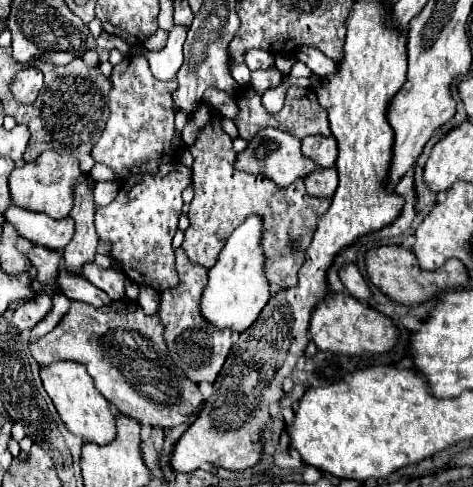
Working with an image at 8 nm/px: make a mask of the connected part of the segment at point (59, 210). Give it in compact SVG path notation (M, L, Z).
M44 151L36 161L24 163L24 167L16 167L10 175L10 195L12 203L18 207L24 207L26 211L44 213L52 219L68 217L72 211L72 191L76 189L76 183L80 183L80 163L76 163L76 157L72 155L60 155L56 151Z

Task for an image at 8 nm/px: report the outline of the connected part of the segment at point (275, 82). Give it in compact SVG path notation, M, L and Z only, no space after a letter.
M274 69L272 71L254 71L250 85L258 95L264 95L266 89L278 87L282 83L282 77L284 75L280 71L274 71Z

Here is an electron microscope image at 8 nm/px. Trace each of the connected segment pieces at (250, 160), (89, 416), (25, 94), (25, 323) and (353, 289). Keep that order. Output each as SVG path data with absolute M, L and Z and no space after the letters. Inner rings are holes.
M268 127L264 131L260 131L250 141L250 145L248 145L248 149L244 153L238 155L236 169L244 171L244 173L260 173L260 175L266 175L278 187L288 187L296 179L306 179L308 173L312 173L312 171L316 171L320 167L316 167L316 163L312 163L312 159L308 159L306 155L302 155L302 151L300 151L300 139L296 139L294 135L286 135L280 129L270 129Z
M74 361L52 363L40 369L40 377L46 393L50 395L60 419L64 421L70 433L82 437L86 443L88 441L96 445L112 443L112 439L116 437L116 417L110 411L110 403L96 391L92 377L88 375L82 363L74 363Z
M35 67L19 71L10 83L10 91L14 99L22 103L34 103L40 87L44 85L44 75Z
M42 291L36 293L32 299L24 301L20 307L16 307L10 321L18 331L24 333L30 331L38 321L42 321L50 309L52 309L52 297L48 295L48 291Z
M346 265L340 269L340 279L346 285L346 289L350 291L352 297L360 299L360 301L368 301L372 297L372 291L366 283L366 279L360 275L356 265Z

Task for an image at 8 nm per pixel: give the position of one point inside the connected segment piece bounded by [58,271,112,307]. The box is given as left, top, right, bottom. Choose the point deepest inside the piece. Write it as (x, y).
(75, 287)

